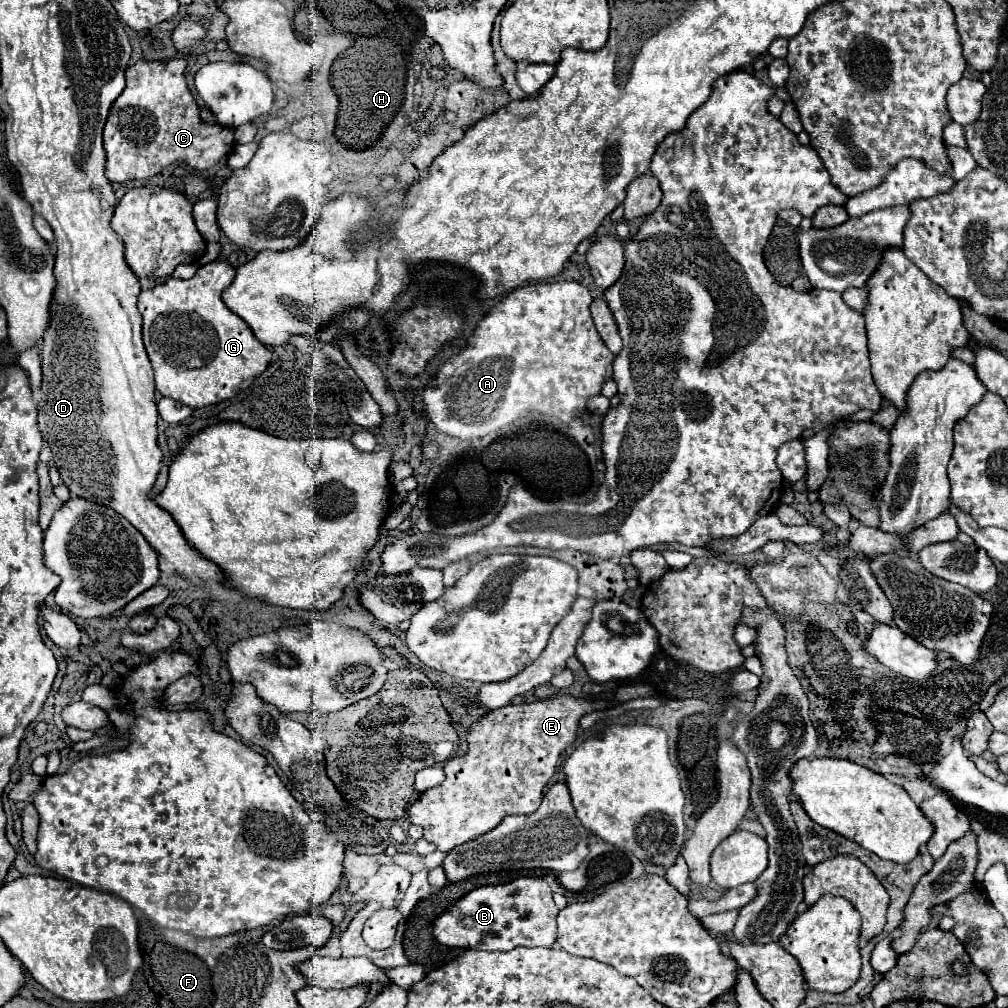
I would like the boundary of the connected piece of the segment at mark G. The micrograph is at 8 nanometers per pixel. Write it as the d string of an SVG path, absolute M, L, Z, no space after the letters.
M216 260L198 268L190 280L170 276L138 296L143 343L154 368L156 390L162 396L190 408L204 408L234 398L266 370L272 352L220 298L234 276L236 270L228 262Z

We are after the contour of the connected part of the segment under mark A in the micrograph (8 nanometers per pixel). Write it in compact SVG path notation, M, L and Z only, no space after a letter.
M538 282L512 290L478 322L466 346L438 366L430 386L420 392L420 412L440 432L460 440L480 440L492 430L512 424L530 412L552 414L564 424L580 418L586 402L600 394L602 382L612 378L612 362L616 358L594 328L590 304L592 296L588 288L578 282Z

